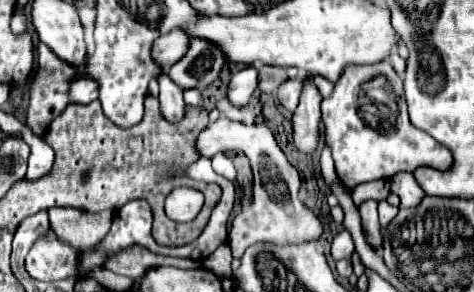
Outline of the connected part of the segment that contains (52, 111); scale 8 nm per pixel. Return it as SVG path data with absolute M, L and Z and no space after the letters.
M40 43L38 45L38 59L37 69L35 70L33 77L29 83L29 101L30 107L28 107L28 127L38 135L38 137L44 137L44 133L48 131L52 119L64 111L66 103L68 101L68 91L70 91L70 83L76 81L76 67L70 67L68 63L60 61L58 57L54 57L54 53L44 45Z

